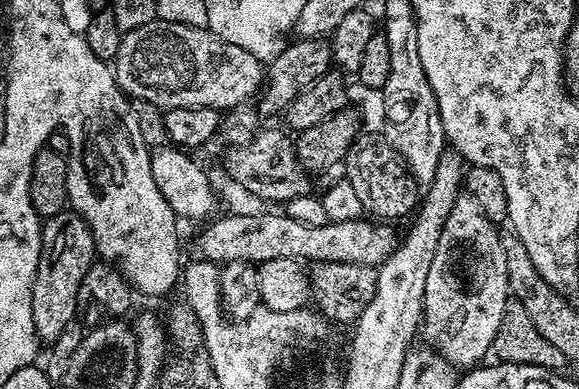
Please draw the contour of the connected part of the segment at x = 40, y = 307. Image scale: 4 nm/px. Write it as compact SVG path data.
M71 210L59 212L43 225L44 254L40 258L32 287L32 309L36 330L44 342L55 342L67 331L76 316L76 303L82 300L84 279L97 259L96 237L91 224Z

